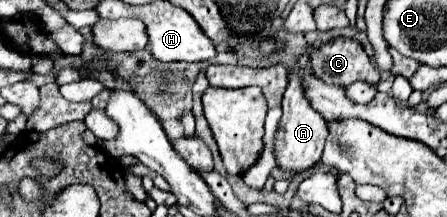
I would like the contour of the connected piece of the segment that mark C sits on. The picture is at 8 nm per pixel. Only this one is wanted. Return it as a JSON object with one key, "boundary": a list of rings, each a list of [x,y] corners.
{"boundary":[[[335,38],[317,50],[309,50],[313,74],[333,86],[349,86],[365,80],[371,86],[379,82],[379,68],[365,54],[363,46],[351,38]]]}

